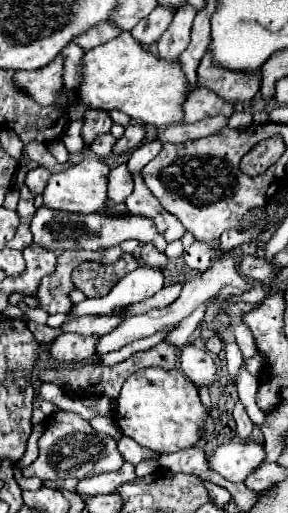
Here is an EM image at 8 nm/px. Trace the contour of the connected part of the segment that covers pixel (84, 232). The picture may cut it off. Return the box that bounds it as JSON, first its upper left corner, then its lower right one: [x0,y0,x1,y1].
[30,207,166,251]

